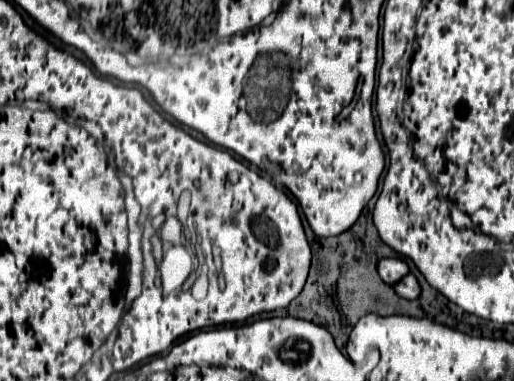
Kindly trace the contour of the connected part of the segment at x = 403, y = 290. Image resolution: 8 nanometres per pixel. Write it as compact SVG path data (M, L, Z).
M405 275L397 285L395 285L395 291L399 297L405 297L405 299L417 299L419 293L421 293L421 287L415 279L415 275Z

